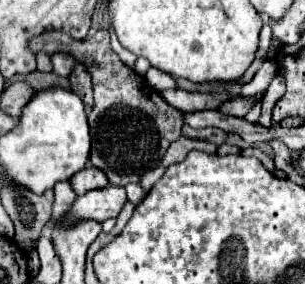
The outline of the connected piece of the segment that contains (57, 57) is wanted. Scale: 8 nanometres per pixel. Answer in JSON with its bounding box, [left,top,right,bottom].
[51,53,75,77]

